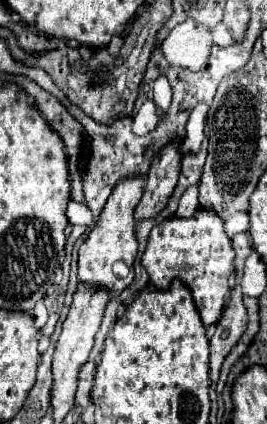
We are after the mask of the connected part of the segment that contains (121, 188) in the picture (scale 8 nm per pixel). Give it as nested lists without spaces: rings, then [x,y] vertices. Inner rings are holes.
[[[135,175],[133,179],[119,181],[107,199],[105,209],[103,209],[95,229],[89,233],[89,237],[79,247],[79,281],[89,283],[89,285],[97,285],[97,287],[107,287],[111,291],[111,297],[119,295],[133,281],[131,275],[127,275],[125,279],[117,277],[113,273],[113,265],[117,261],[123,261],[129,269],[133,269],[133,261],[135,261],[137,245],[139,245],[137,237],[135,237],[135,229],[137,229],[135,207],[143,195],[143,187],[145,187],[143,175]]]

